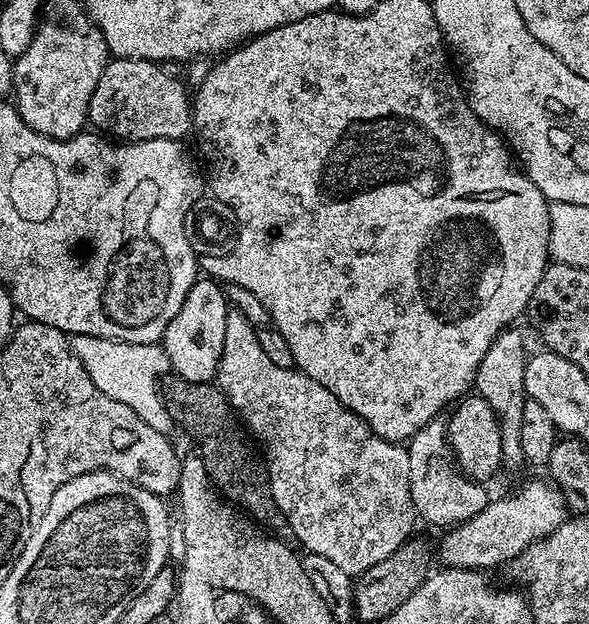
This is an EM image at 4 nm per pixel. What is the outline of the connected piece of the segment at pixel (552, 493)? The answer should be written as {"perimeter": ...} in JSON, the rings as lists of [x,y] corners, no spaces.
{"perimeter":[[[530,479],[515,495],[506,495],[503,499],[491,498],[486,508],[471,519],[451,526],[436,547],[436,559],[443,568],[455,567],[479,571],[486,567],[498,567],[510,562],[528,545],[548,537],[568,518],[563,492],[554,483],[542,479]]]}

